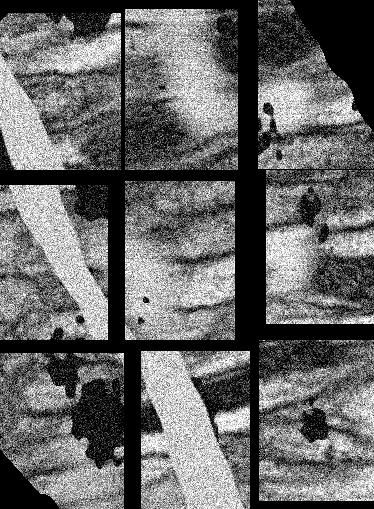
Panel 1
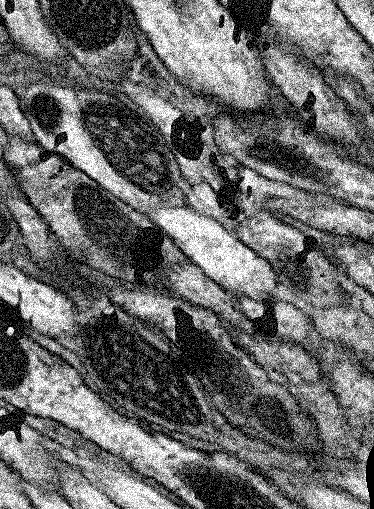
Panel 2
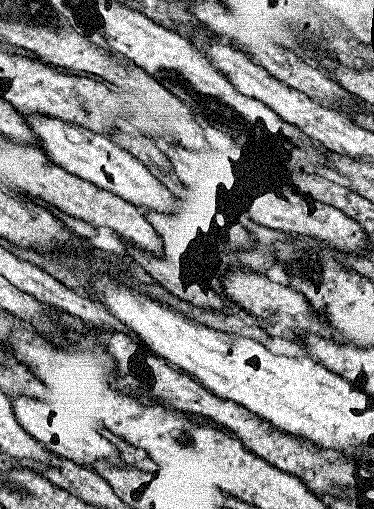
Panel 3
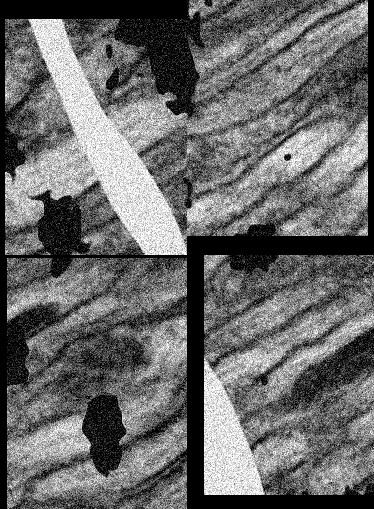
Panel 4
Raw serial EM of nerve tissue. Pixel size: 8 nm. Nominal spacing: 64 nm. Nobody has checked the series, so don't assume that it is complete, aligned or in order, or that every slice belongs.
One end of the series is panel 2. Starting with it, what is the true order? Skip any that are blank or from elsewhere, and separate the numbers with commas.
2, 1, 4, 3

